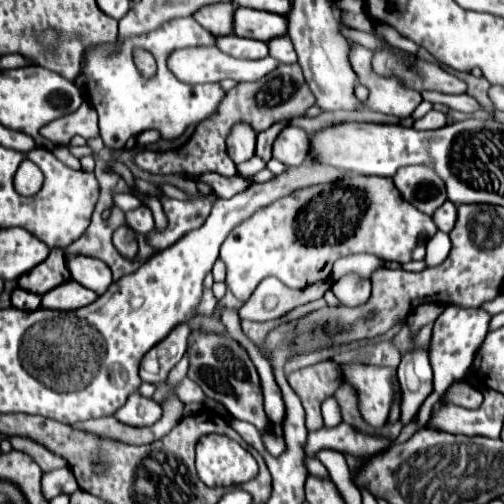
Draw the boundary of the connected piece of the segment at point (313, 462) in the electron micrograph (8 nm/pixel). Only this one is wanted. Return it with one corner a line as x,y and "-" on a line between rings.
304,458
304,466
306,466
306,470
308,470
310,476
318,476
322,480
330,480
328,470
324,468
324,464
318,458

